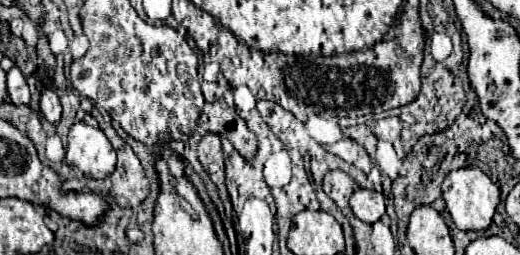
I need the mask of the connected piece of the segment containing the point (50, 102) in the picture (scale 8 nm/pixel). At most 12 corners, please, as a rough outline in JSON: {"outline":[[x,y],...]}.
{"outline":[[53,90],[41,94],[41,114],[59,124],[61,102]]}

